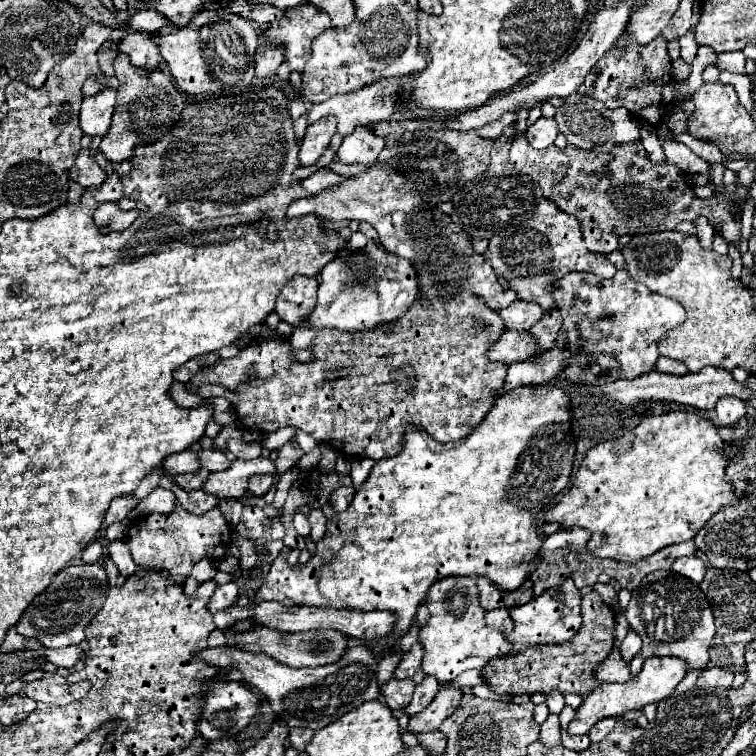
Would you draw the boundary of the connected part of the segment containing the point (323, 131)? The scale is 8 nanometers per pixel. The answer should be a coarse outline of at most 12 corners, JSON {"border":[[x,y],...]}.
{"border":[[334,118],[306,128],[298,160],[314,166],[336,132]]}

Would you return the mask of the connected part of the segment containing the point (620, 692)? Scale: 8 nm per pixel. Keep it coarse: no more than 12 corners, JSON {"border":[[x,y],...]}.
{"border":[[648,658],[624,684],[598,686],[568,734],[660,702],[686,674],[678,658]]}

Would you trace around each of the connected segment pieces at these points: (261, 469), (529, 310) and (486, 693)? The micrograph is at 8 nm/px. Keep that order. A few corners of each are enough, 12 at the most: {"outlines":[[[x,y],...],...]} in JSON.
{"outlines":[[[234,460],[212,472],[204,490],[240,498],[254,474],[276,474],[274,460]],[[514,300],[496,312],[506,330],[532,328],[544,314],[538,304]],[[486,682],[474,686],[472,692],[486,700],[502,700],[510,696],[500,696],[492,692]]]}

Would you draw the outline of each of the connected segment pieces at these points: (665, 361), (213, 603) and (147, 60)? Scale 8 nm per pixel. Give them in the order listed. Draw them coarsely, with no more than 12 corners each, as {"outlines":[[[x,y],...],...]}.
{"outlines":[[[660,356],[656,370],[664,374],[686,374],[680,360]],[[216,586],[208,610],[212,614],[234,604],[238,586]],[[148,32],[126,34],[120,52],[142,70],[164,58]]]}

